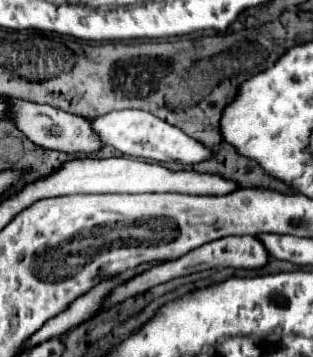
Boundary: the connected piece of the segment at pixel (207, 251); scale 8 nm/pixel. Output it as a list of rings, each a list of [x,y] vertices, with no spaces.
[[[222,237],[222,241],[212,241],[212,243],[206,243],[190,253],[186,253],[184,257],[180,259],[172,259],[172,261],[166,261],[138,277],[134,277],[132,281],[128,281],[126,285],[120,285],[120,289],[112,291],[104,303],[104,307],[112,307],[120,301],[124,301],[126,297],[132,297],[136,293],[142,293],[142,291],[148,291],[150,287],[154,285],[160,285],[160,283],[166,283],[170,279],[176,279],[176,277],[184,277],[184,275],[190,275],[190,273],[198,273],[198,271],[204,271],[204,269],[212,269],[212,267],[232,267],[232,269],[262,269],[266,263],[270,261],[270,253],[266,253],[266,247],[262,245],[262,241],[258,241],[258,237]]]

